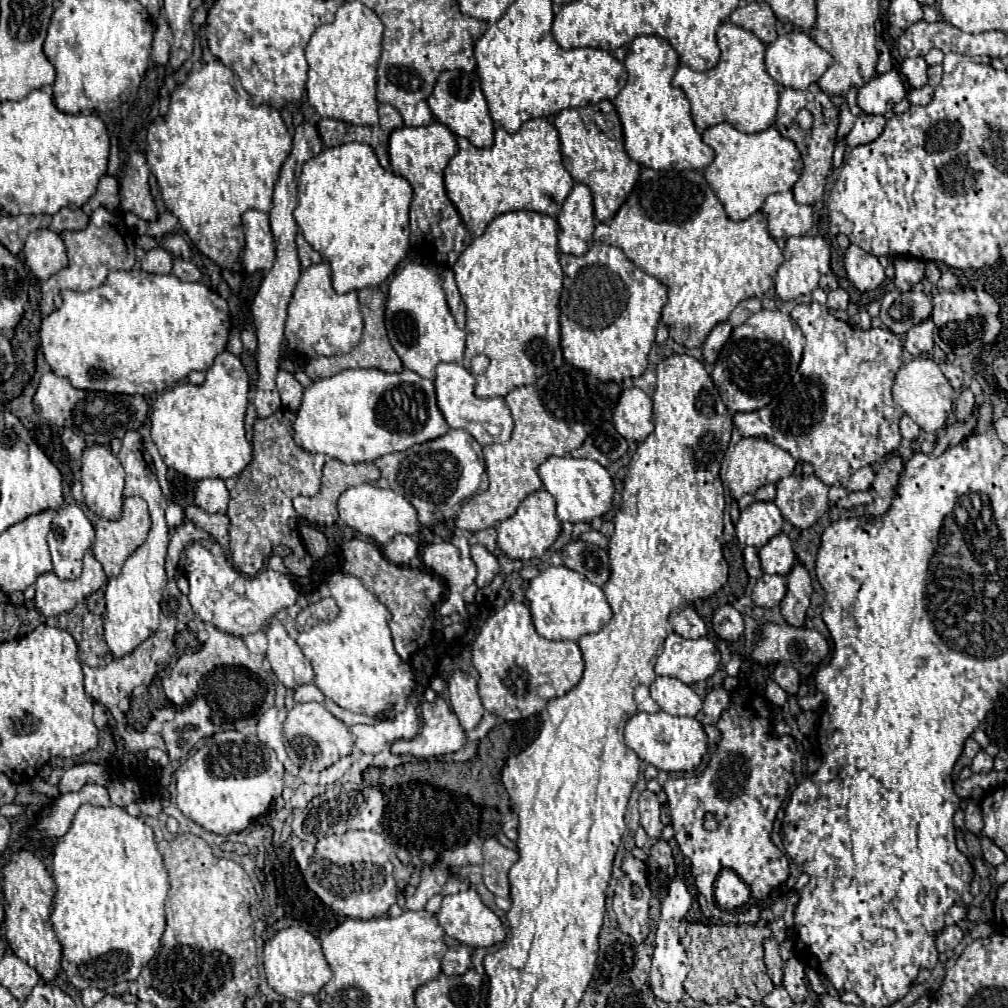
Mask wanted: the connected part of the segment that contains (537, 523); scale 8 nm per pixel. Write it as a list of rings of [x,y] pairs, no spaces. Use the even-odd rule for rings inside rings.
[[[539,488],[519,504],[513,516],[509,516],[497,526],[497,546],[511,560],[531,560],[539,558],[555,542],[559,532],[561,532],[561,522],[557,520],[555,514],[555,500],[553,496],[549,496],[549,492]]]

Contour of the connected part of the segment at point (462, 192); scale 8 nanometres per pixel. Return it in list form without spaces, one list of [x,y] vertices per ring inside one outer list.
[[[545,118],[527,120],[515,134],[507,134],[503,128],[497,128],[495,142],[491,148],[475,148],[465,138],[457,140],[457,148],[459,148],[457,154],[449,160],[445,168],[445,190],[449,200],[457,208],[463,226],[471,232],[471,236],[481,236],[485,232],[485,226],[495,216],[513,210],[533,210],[555,218],[557,212],[561,210],[561,204],[565,202],[567,194],[573,188],[573,178],[569,176],[569,172],[561,162],[557,130]]]

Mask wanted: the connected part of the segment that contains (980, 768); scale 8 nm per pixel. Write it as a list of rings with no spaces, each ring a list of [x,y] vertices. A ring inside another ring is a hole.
[[[979,750],[971,762],[971,770],[973,772],[991,772],[993,770],[993,758],[985,750]]]

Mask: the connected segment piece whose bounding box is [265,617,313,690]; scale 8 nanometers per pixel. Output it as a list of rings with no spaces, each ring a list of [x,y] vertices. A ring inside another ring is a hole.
[[[272,617],[266,623],[265,634],[269,640],[267,660],[273,668],[273,674],[289,690],[307,684],[313,680],[313,670],[309,660],[303,656],[297,642],[285,632],[283,624]]]

